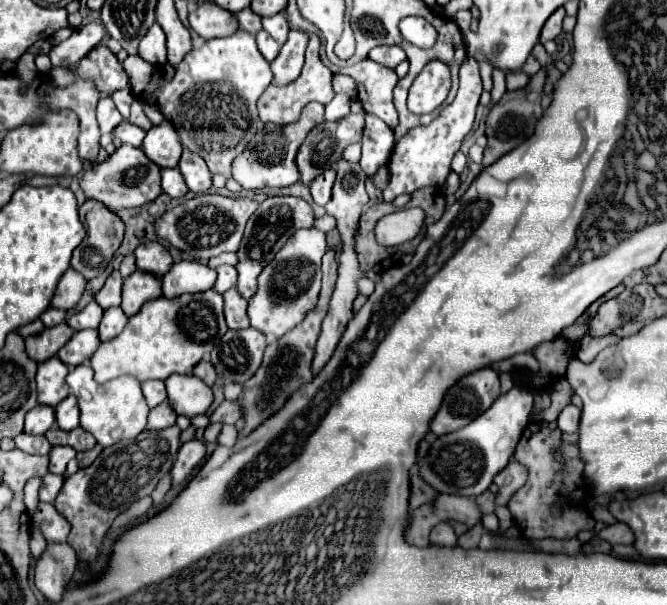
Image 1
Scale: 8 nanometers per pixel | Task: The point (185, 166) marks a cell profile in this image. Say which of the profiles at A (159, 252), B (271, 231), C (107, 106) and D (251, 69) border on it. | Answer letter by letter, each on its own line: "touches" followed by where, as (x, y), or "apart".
A: apart
B: apart
C: apart
D: touches (201, 157)

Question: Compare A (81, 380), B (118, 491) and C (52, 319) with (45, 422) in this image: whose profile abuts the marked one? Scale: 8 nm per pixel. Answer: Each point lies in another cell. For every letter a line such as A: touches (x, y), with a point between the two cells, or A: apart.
A: apart
B: apart
C: apart

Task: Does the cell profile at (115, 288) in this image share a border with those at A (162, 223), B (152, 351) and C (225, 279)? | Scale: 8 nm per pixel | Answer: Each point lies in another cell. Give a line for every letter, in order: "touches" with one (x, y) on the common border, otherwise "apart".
A: apart
B: apart
C: apart

